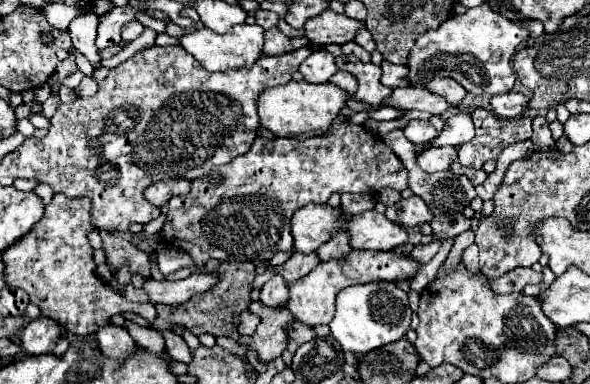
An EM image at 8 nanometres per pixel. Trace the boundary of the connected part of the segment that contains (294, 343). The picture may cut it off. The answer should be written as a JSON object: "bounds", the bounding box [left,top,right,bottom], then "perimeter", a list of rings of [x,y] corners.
{"bounds":[282,323,316,367],"perimeter":[[[296,323],[296,325],[294,325],[294,331],[290,333],[288,347],[286,347],[286,351],[282,353],[282,359],[284,359],[284,363],[286,363],[288,367],[292,365],[292,357],[294,357],[294,353],[296,353],[296,349],[298,349],[302,343],[310,341],[312,337],[316,337],[316,333],[314,333],[314,329],[312,329],[310,325],[304,325],[304,323]]]}

